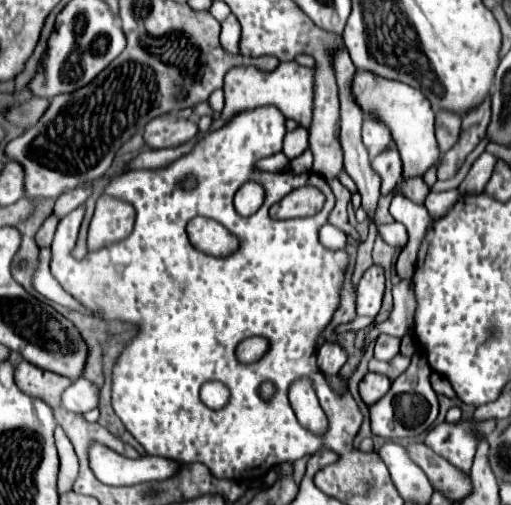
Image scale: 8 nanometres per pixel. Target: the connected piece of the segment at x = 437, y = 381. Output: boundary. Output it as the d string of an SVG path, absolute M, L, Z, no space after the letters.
M432 371L430 376L430 382L434 391L438 395L444 395L451 399L456 398L455 392L453 391L453 388L449 384L449 381L440 376L437 372Z

